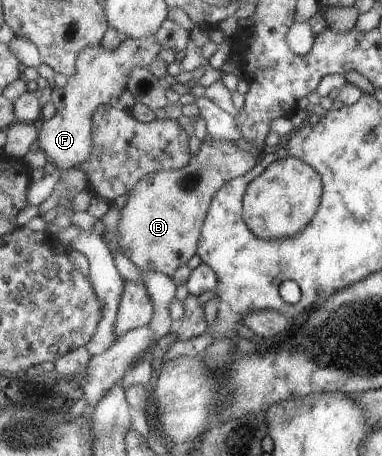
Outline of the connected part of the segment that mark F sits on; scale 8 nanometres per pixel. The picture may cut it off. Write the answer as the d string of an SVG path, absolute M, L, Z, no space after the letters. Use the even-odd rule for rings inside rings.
M120 33L119 38L121 43L113 53L109 53L103 45L87 47L87 51L83 51L78 59L77 73L68 78L65 87L55 87L51 92L56 113L38 124L39 139L36 145L47 160L55 164L56 170L61 171L59 179L63 179L63 175L71 169L82 169L83 162L93 155L92 123L95 111L104 105L116 107L119 97L127 89L131 69L137 65L150 67L163 51L156 35L147 39L131 39L125 33Z

